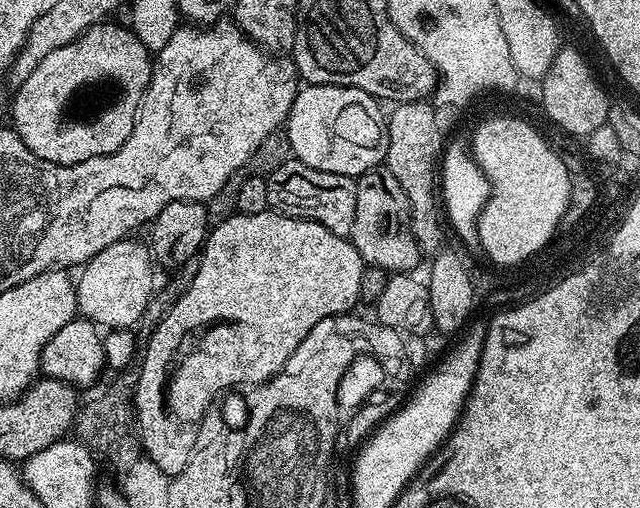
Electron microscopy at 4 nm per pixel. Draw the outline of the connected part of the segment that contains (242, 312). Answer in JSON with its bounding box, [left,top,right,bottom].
[136,210,367,478]

